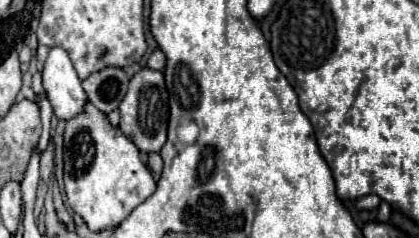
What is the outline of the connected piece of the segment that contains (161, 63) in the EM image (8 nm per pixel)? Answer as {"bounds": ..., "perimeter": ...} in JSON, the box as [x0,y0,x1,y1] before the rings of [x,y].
{"bounds":[147,49,165,71],"perimeter":[[[157,49],[149,56],[147,66],[153,70],[163,71],[165,68],[165,62],[165,55],[160,49]]]}

